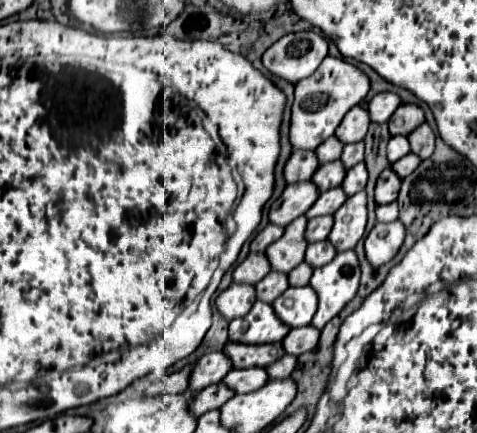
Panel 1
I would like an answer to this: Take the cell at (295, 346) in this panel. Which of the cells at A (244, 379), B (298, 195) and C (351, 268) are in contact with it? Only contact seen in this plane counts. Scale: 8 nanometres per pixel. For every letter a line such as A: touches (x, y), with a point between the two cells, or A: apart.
A: apart
B: apart
C: touches (315, 327)

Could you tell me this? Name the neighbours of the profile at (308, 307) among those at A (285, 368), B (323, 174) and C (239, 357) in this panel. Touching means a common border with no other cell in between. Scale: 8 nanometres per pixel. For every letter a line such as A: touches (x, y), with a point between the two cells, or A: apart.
A: apart
B: apart
C: apart

